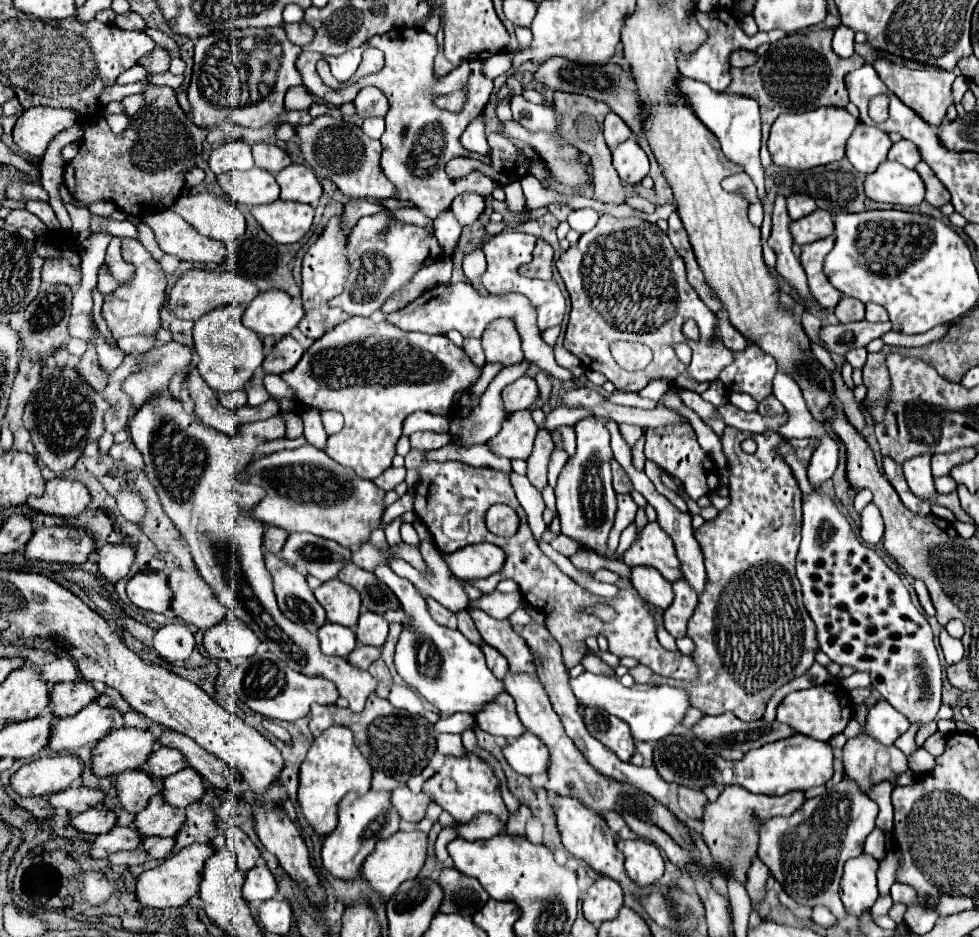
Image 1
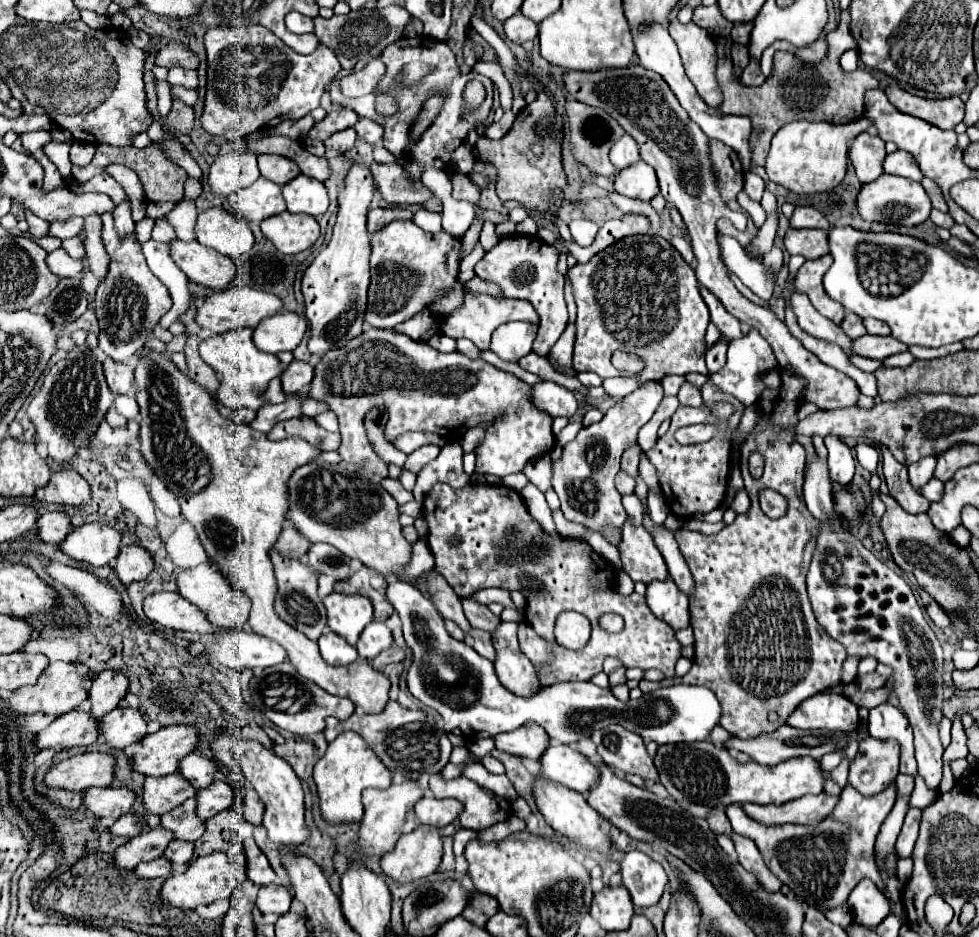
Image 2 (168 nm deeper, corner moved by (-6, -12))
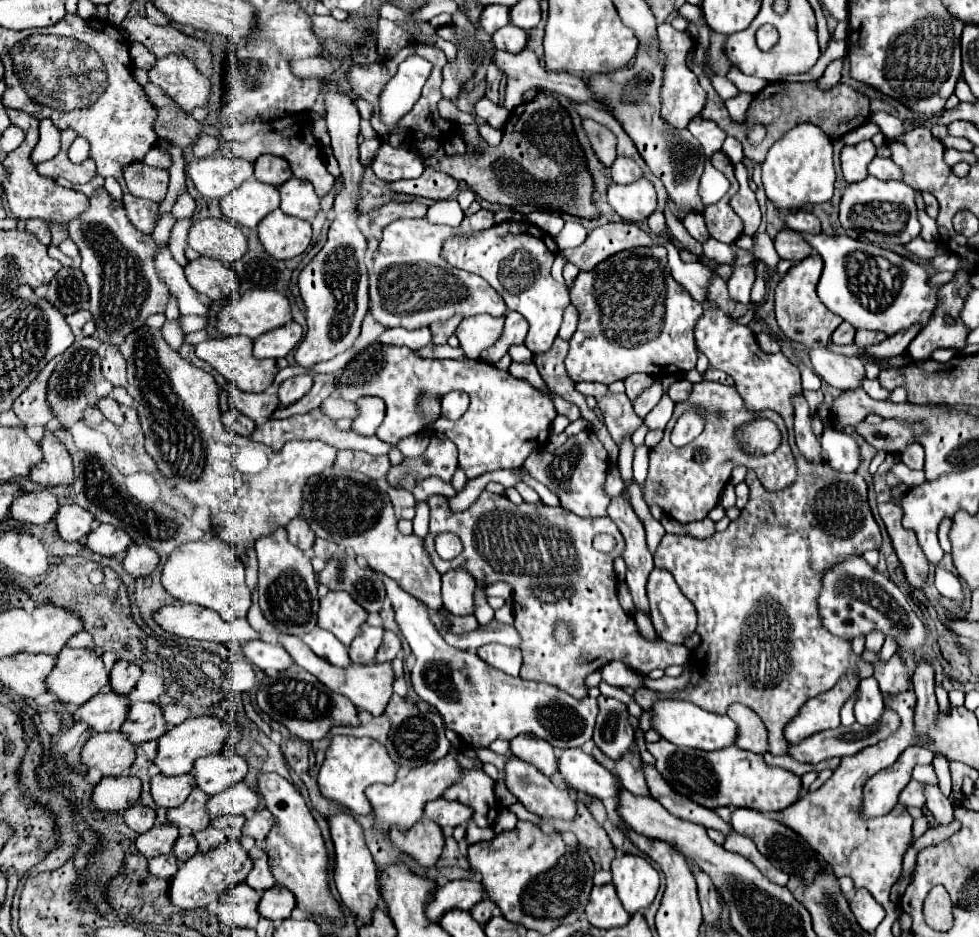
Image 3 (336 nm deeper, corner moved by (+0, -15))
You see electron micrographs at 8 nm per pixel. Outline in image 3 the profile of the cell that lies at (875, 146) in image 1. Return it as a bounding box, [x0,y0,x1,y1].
[841,141,875,183]

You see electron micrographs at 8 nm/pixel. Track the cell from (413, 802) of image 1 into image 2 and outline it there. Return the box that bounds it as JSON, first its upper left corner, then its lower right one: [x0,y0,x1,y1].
[413,798,463,828]

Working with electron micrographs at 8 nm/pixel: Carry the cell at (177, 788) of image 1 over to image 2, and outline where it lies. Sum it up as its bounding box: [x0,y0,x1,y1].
[195,774,237,820]

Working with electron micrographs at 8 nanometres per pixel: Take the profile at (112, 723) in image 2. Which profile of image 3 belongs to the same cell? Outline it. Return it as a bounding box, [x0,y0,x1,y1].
[121,701,169,745]

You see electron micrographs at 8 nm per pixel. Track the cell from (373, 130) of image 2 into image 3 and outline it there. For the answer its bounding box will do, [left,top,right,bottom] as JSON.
[359,139,381,163]

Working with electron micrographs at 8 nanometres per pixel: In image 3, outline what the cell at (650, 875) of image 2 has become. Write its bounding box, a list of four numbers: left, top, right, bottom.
[611,855,659,915]

